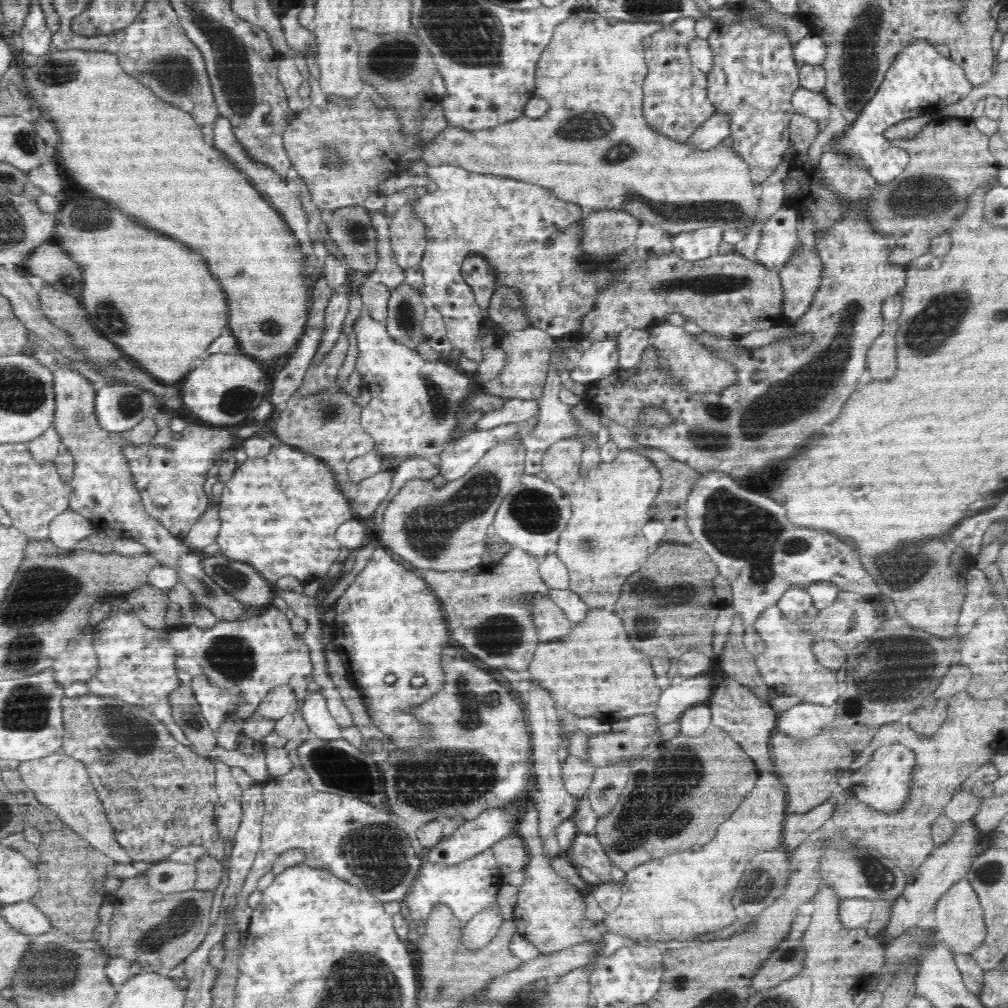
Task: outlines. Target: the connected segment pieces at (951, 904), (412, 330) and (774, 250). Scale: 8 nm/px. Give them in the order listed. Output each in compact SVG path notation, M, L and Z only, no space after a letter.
M964 878L956 882L935 906L936 914L936 936L937 941L944 943L950 951L956 954L972 955L976 948L984 944L987 935L985 920L983 919L983 910L981 903L976 898L976 892L972 890L970 882Z
M405 282L390 289L390 292L384 320L386 330L392 339L415 349L425 340L421 327L426 312L422 292L414 290Z
M786 204L769 216L761 229L761 238L755 251L758 263L776 272L785 267L798 246L799 216L794 206Z

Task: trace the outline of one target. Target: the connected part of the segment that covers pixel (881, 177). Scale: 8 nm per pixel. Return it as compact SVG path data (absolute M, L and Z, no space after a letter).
M918 40L904 49L887 70L880 88L868 100L852 128L832 137L832 151L842 151L846 157L850 155L856 159L858 165L864 167L878 185L896 178L909 162L909 154L893 147L891 141L884 137L884 130L907 118L935 114L940 108L962 100L972 90L972 83L968 81L964 69L951 58L940 56L934 45Z

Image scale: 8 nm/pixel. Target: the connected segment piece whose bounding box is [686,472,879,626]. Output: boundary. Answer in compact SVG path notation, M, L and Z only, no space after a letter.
M706 472L702 474L700 482L696 482L692 487L692 492L686 500L686 524L694 540L714 560L720 574L730 580L734 590L732 606L737 614L740 614L742 622L748 626L752 626L766 608L776 605L785 590L792 584L806 587L810 586L814 580L816 582L830 580L842 591L848 590L848 592L860 592L860 594L878 594L879 592L877 582L874 582L873 576L862 568L860 560L856 558L856 552L850 548L850 545L844 544L830 532L792 526L786 518L786 510L776 500L738 486L724 472Z

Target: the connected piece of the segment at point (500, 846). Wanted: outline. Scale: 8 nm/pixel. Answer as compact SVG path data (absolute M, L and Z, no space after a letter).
M511 835L491 846L498 870L502 877L512 872L522 871L529 861L524 841L518 835Z

